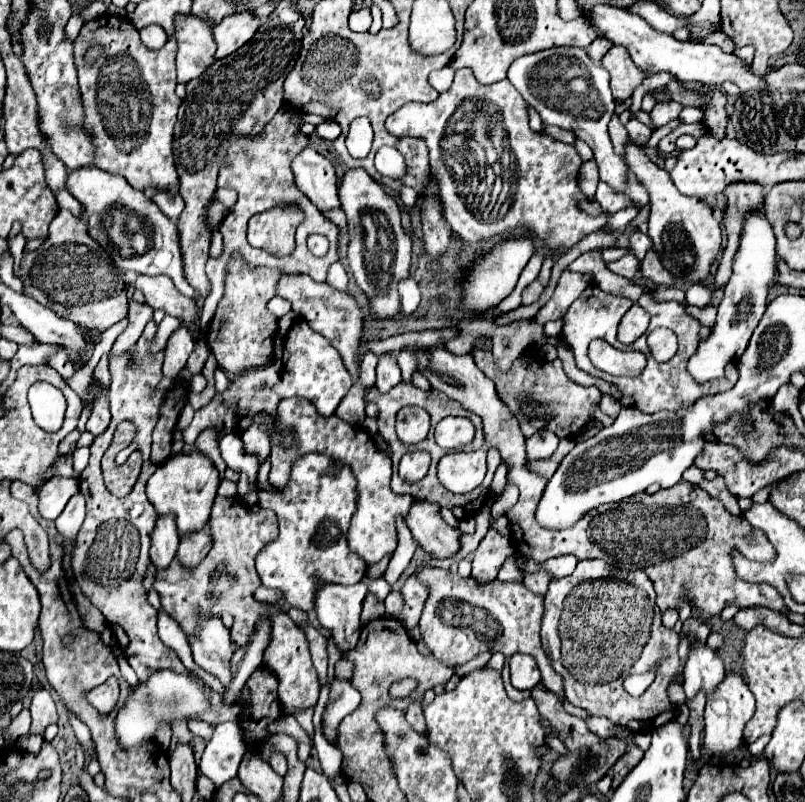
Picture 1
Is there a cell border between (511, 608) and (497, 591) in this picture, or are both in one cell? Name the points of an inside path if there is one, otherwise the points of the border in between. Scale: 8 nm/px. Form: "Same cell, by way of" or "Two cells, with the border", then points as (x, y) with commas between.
Same cell, by way of (510, 606)

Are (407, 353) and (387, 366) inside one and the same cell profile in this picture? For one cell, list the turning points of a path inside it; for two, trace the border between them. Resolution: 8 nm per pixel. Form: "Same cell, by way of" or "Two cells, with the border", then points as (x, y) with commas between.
Two cells, with the border (396, 352), (398, 366), (401, 370), (402, 381)

